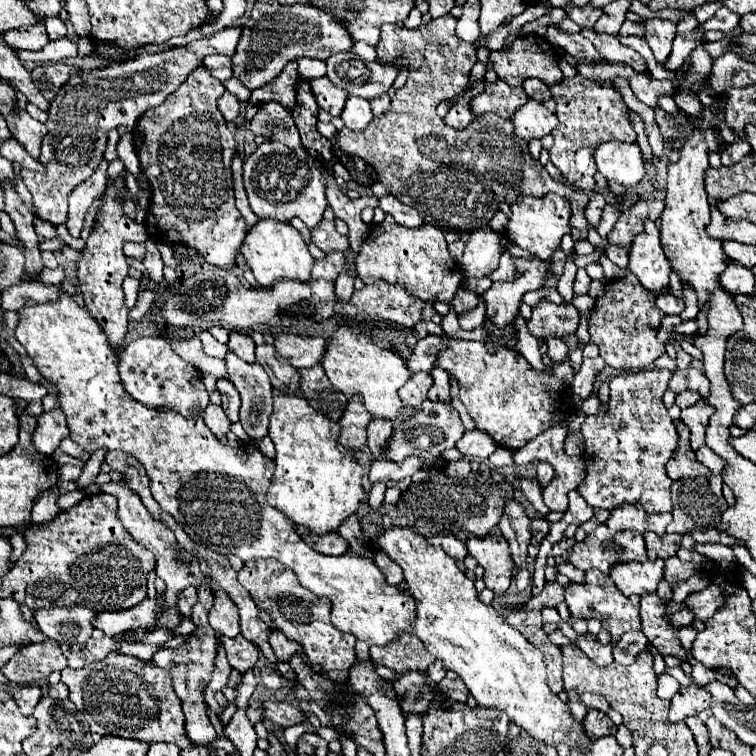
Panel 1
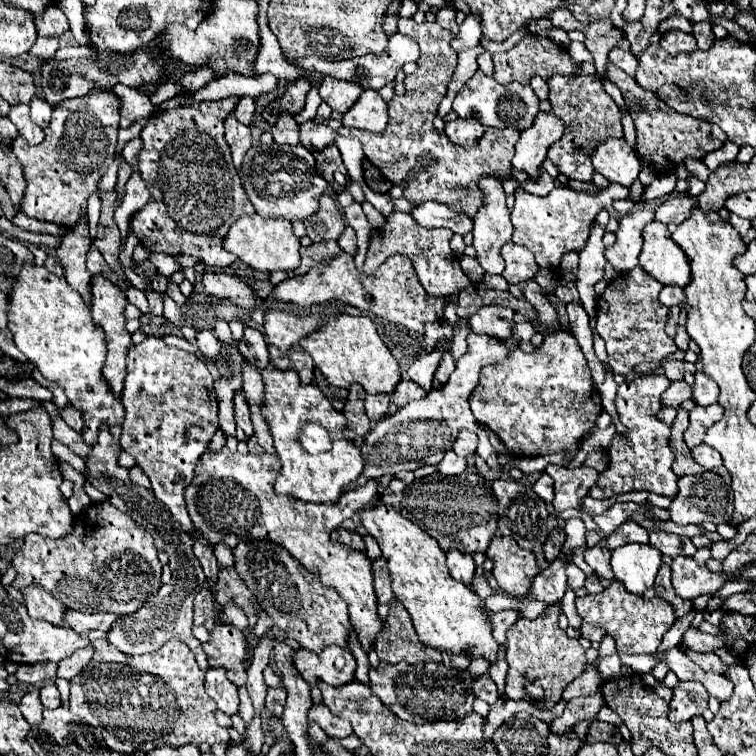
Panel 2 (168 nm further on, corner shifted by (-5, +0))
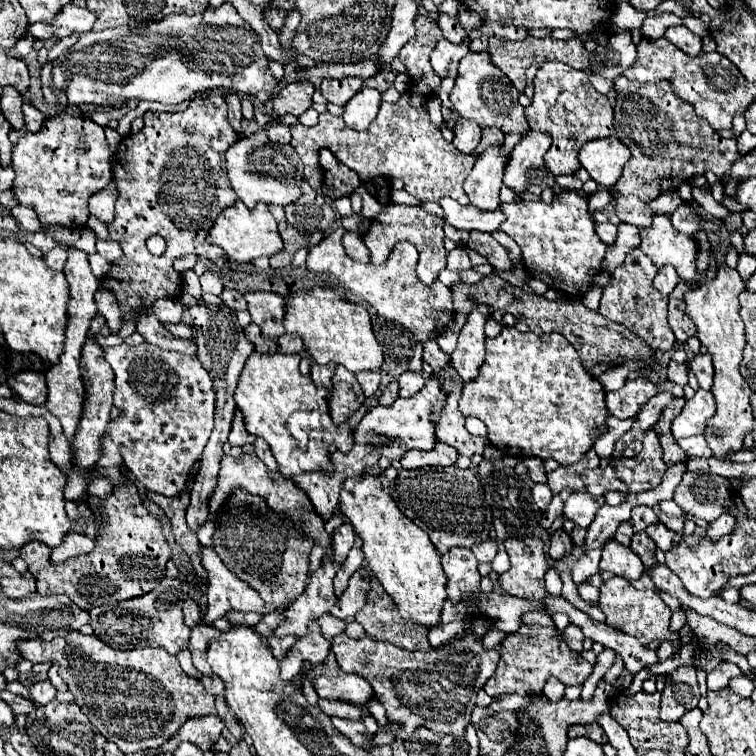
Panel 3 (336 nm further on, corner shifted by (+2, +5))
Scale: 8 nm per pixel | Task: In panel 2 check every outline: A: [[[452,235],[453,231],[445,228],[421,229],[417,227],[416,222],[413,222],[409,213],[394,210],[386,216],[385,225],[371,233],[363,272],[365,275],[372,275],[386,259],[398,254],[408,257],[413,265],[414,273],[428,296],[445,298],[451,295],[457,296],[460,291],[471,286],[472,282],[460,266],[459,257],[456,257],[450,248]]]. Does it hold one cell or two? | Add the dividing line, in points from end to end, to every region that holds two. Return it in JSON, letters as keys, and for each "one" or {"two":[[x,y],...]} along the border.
{"A":"one"}

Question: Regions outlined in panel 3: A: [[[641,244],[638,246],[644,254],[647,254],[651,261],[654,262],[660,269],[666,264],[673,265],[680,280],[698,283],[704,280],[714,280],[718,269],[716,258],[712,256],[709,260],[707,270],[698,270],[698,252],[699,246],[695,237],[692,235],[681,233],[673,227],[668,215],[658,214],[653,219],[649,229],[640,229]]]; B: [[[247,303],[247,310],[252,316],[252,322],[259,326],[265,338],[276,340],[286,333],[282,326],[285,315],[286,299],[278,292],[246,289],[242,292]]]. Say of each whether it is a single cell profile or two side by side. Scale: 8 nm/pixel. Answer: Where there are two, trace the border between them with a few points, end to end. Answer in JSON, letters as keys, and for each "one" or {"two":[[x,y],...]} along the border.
{"A":"one","B":"one"}

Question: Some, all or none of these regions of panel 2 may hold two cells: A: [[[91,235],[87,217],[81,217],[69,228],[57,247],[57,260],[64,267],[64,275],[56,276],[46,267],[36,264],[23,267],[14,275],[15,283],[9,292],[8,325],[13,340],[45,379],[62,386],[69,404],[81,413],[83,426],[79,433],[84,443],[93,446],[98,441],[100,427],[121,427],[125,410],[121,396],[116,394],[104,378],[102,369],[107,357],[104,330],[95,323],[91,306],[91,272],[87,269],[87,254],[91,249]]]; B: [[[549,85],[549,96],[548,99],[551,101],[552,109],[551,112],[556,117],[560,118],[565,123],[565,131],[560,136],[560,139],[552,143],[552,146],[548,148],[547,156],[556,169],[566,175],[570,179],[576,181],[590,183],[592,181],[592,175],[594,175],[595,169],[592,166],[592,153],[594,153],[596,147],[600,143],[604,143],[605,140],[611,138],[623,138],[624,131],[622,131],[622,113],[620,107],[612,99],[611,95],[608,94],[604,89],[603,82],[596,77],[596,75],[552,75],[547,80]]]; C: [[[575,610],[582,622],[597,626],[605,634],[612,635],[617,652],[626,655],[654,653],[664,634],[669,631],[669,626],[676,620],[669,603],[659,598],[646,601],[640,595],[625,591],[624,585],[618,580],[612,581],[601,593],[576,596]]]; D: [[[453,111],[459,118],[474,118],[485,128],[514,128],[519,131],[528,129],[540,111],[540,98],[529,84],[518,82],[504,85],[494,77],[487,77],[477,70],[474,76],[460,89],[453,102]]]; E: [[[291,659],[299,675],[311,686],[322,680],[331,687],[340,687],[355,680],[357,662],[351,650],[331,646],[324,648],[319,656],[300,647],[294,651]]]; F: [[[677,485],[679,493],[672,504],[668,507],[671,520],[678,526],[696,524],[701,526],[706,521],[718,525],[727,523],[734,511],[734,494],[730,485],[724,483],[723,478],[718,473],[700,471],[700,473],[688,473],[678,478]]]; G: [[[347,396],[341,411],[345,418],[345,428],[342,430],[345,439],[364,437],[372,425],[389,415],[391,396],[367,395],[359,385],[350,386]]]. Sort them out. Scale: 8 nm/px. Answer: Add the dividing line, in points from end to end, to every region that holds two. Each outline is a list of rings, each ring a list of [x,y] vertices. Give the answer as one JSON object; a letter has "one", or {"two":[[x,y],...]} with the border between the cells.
{"A":{"two":[[63,275],[65,280],[89,305]]},"B":"one","C":"one","D":"one","E":"one","F":"one","G":{"two":[[367,395],[364,400],[364,409],[366,416],[372,424]]}}

